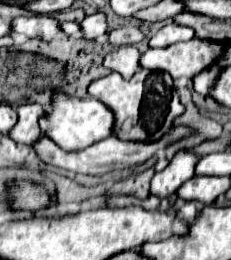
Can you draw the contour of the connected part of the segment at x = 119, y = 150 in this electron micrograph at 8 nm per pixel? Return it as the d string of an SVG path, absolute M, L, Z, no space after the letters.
M171 126L171 130L163 138L159 138L159 142L123 142L123 140L111 136L111 138L105 138L105 140L101 140L101 142L89 146L87 150L81 150L81 152L65 152L59 146L55 146L55 142L51 142L49 138L41 138L35 144L35 150L41 156L41 160L47 162L47 164L53 164L53 166L59 166L59 168L65 168L65 170L73 170L73 172L79 172L79 174L103 176L103 174L113 172L113 170L135 168L137 164L147 162L151 156L159 154L167 146L171 146L171 144L183 140L183 138L189 138L193 134L195 134L193 128L189 128L189 126Z

